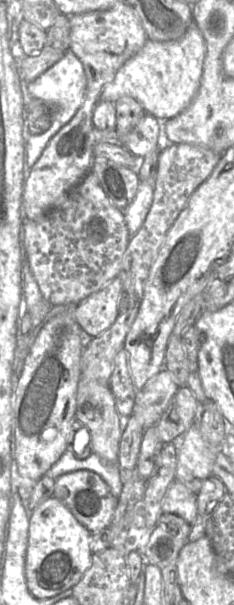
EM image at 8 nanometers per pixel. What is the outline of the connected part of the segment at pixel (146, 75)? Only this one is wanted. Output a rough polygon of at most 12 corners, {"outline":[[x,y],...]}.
{"outline":[[195,22],[178,40],[148,39],[103,87],[156,119],[196,95],[206,43]]}

